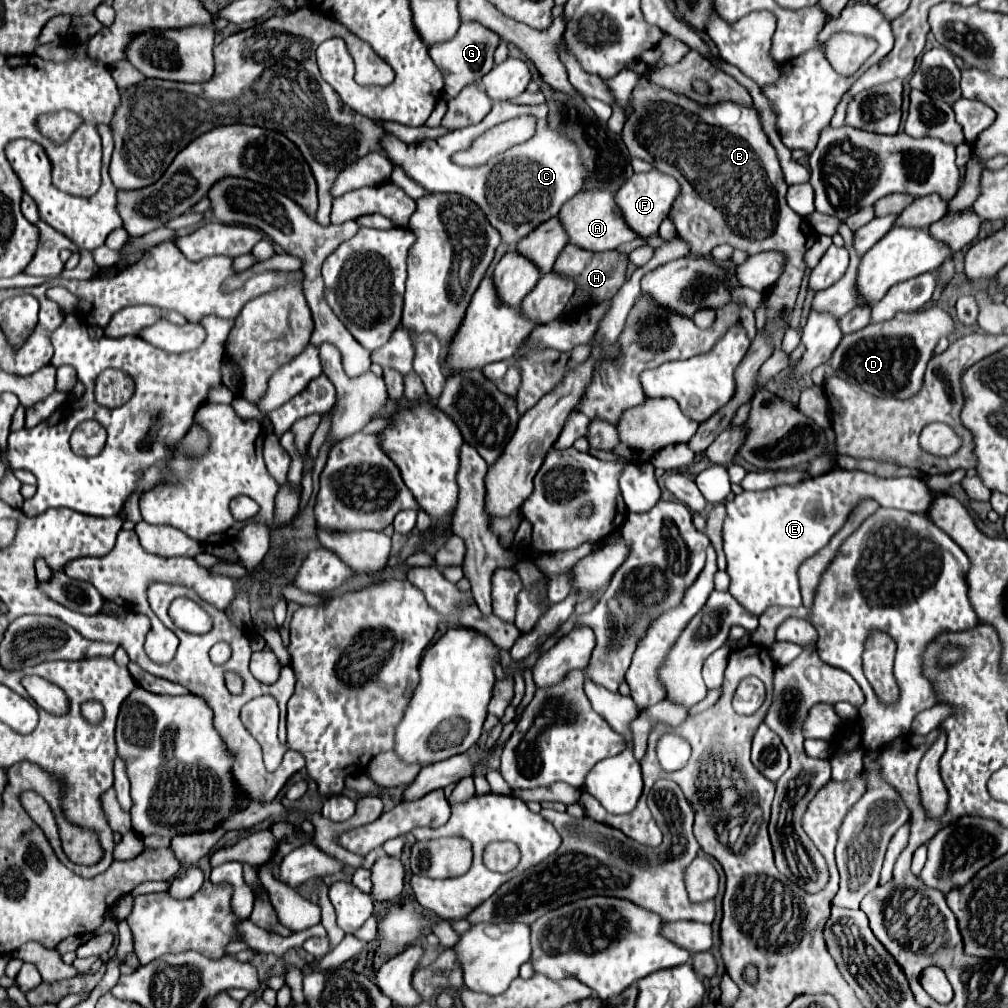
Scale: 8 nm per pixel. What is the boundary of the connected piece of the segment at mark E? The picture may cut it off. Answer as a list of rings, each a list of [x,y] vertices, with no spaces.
[[[832,469],[820,477],[802,481],[798,485],[780,485],[764,491],[742,491],[732,501],[726,501],[726,521],[724,521],[724,553],[726,553],[726,573],[730,575],[730,595],[750,613],[762,615],[770,605],[780,607],[800,607],[802,595],[798,587],[796,569],[804,559],[822,549],[830,537],[842,527],[846,515],[852,511],[854,503],[862,499],[876,499],[882,507],[904,509],[910,513],[926,513],[932,505],[932,493],[920,477],[898,477],[882,479],[864,471]]]

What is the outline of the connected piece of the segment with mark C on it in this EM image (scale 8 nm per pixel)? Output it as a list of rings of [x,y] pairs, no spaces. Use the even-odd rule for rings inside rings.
[[[494,103],[492,111],[478,125],[448,131],[442,137],[424,139],[410,145],[394,135],[386,135],[380,139],[380,147],[392,165],[402,167],[404,173],[418,185],[422,185],[428,193],[462,193],[478,203],[490,223],[494,223],[494,227],[500,231],[502,241],[512,247],[540,223],[556,217],[560,207],[582,189],[586,177],[586,169],[578,159],[578,147],[574,147],[574,143],[570,143],[564,135],[550,131],[546,115],[546,105],[524,107],[514,103]],[[520,115],[536,117],[536,133],[526,143],[504,151],[482,167],[458,167],[450,161],[452,153],[468,149],[470,143],[484,131],[492,129],[500,121],[508,121]]]

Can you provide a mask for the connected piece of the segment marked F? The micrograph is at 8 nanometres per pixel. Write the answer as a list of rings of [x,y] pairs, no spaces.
[[[652,169],[650,173],[634,173],[632,179],[628,179],[616,193],[616,205],[622,211],[622,217],[626,219],[626,225],[636,231],[640,237],[650,237],[658,233],[658,227],[662,219],[670,213],[674,199],[678,197],[678,183],[670,175],[662,175],[660,171]]]

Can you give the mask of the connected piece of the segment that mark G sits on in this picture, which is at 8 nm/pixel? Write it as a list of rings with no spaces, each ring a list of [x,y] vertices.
[[[462,23],[458,35],[452,41],[434,45],[430,49],[432,61],[444,73],[444,97],[446,99],[456,97],[464,87],[476,83],[494,67],[492,55],[494,55],[494,49],[498,47],[498,43],[500,43],[500,39],[490,29],[482,27],[480,23]]]

